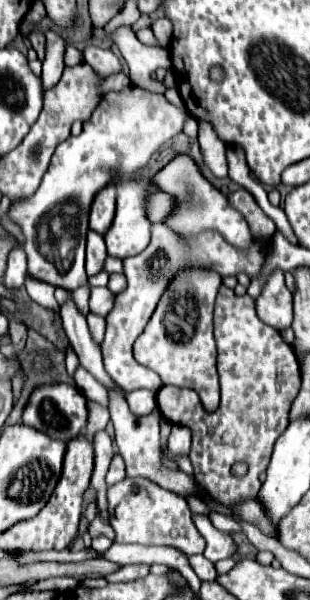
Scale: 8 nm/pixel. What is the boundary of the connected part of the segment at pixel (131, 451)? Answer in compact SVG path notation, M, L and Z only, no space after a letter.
M110 393L110 417L116 429L116 445L126 463L126 477L148 477L160 487L176 491L180 495L196 493L194 479L190 475L186 475L184 471L172 471L164 467L160 461L160 427L158 427L160 413L158 411L152 411L148 417L142 417L140 421L136 421L136 417L128 409L126 399L118 393Z

